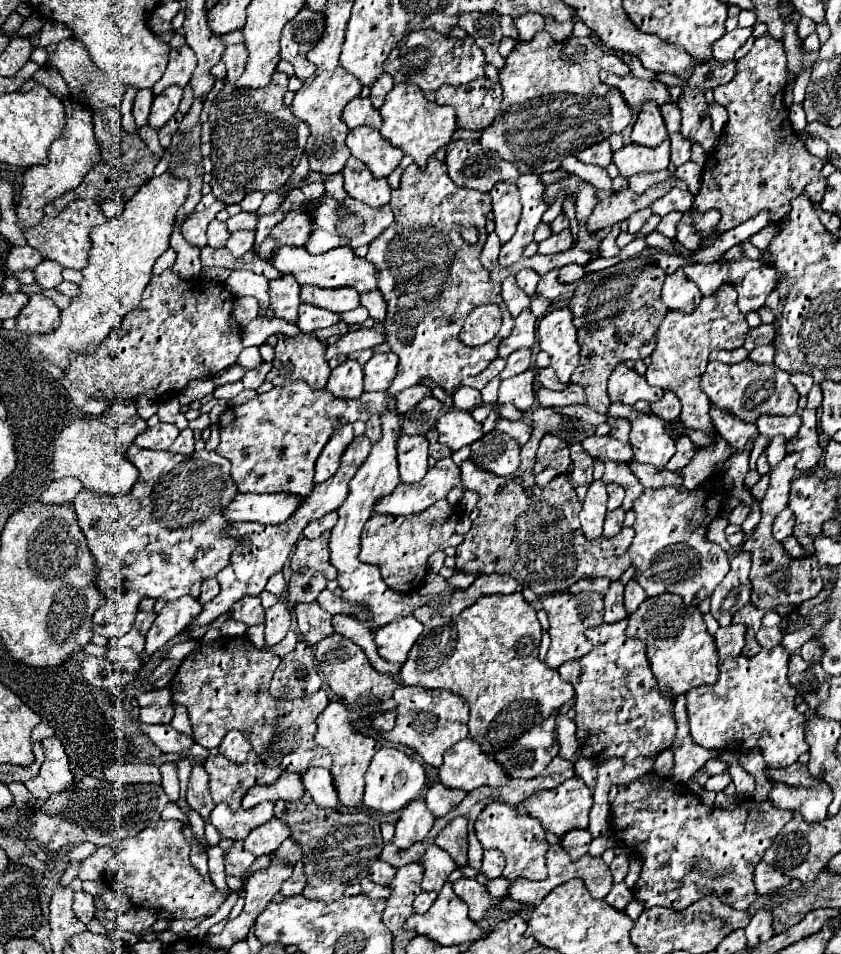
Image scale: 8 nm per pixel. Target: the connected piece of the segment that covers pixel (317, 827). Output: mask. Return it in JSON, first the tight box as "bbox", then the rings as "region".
{"bbox":[274,793,384,903],"region":[[[304,793],[300,801],[290,801],[284,805],[282,801],[276,801],[274,815],[290,825],[292,839],[304,849],[302,861],[304,861],[308,885],[302,895],[314,901],[328,903],[344,897],[344,889],[368,875],[372,861],[380,857],[384,847],[380,835],[380,823],[376,824],[375,819],[363,813],[340,813],[336,809],[320,809],[312,805],[308,793]]]}

